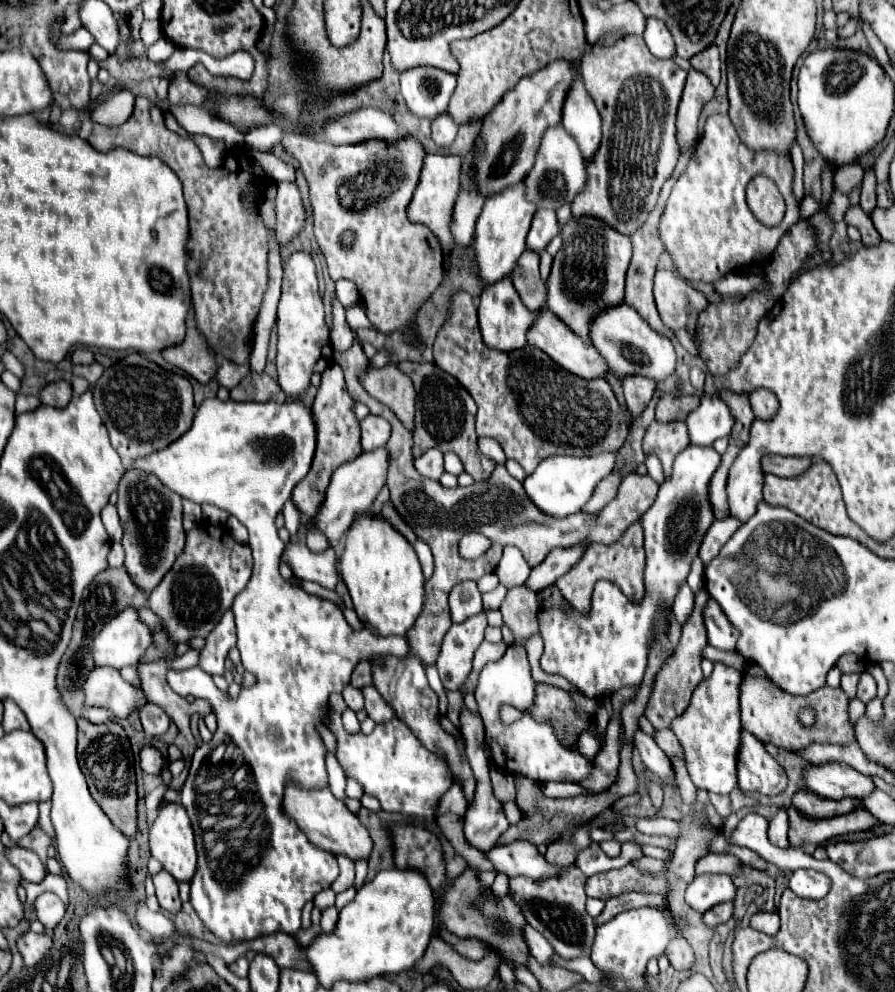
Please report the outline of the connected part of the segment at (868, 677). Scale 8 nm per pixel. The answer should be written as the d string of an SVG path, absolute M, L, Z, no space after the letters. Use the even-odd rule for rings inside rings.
M862 672L860 674L860 684L858 684L858 698L862 702L870 702L872 698L876 698L876 680L870 672Z

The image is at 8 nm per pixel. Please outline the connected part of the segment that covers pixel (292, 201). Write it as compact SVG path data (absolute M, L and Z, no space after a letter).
M280 182L276 184L276 188L278 188L276 192L276 216L278 216L276 240L282 246L290 238L294 238L304 226L304 206L302 206L302 198L300 198L296 184Z

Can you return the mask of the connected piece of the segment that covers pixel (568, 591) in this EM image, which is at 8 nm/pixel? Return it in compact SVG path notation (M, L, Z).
M630 526L622 538L614 544L590 544L584 552L584 556L574 564L558 582L562 596L582 614L590 614L590 596L594 590L594 584L598 580L608 580L616 584L624 596L632 602L640 602L644 598L644 536L642 536L642 526Z

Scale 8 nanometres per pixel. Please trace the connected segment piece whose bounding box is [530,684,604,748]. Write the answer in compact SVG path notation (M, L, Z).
M538 684L530 714L538 722L550 722L552 728L556 730L558 740L566 748L572 746L582 732L596 734L600 740L600 746L604 746L604 734L600 734L596 730L594 716L576 708L570 694L566 694L560 688L554 688L548 684Z

